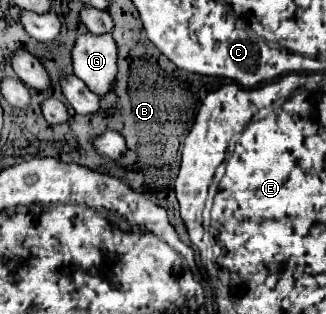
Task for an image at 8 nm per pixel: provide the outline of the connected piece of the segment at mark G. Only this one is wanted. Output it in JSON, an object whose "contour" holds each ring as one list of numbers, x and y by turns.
{"contour":[[112,34,78,36,72,50,74,74,98,96,106,96,118,74,118,46]]}

